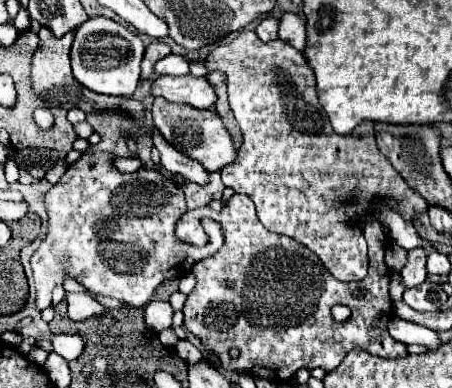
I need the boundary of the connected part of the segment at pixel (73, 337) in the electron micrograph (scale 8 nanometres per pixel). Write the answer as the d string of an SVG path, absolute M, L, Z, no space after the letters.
M58 334L58 336L52 336L52 346L54 346L54 352L64 356L66 360L76 360L82 354L84 340L78 334Z

